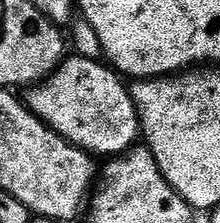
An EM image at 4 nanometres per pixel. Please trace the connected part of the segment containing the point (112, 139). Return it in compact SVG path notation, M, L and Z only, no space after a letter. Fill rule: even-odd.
M71 54L46 80L26 89L25 103L37 119L44 121L47 127L54 130L58 136L65 137L76 148L96 157L99 155L103 156L102 158L114 158L126 152L141 136L135 103L131 101L128 85L123 85L122 82L124 83L120 73L112 70L106 63Z

